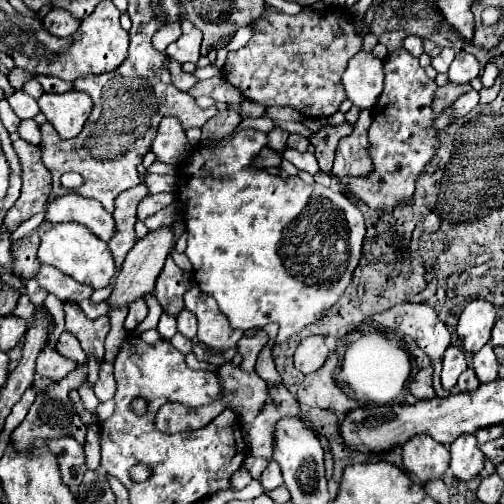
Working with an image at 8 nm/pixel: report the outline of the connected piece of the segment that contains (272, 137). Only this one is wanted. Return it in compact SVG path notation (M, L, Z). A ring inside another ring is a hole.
M274 127L270 133L268 133L268 147L276 153L284 153L286 151L286 139L288 139L288 131L280 129L280 127Z

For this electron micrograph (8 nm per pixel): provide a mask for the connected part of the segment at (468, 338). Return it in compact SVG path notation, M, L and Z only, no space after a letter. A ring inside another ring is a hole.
M484 299L470 301L460 313L460 319L456 325L456 333L462 343L462 349L470 353L480 351L482 345L490 341L490 331L496 317L498 317L498 311L492 303Z

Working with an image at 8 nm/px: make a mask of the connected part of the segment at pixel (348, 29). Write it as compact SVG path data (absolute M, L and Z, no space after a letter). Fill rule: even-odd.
M266 7L264 13L252 23L254 25L252 39L242 49L228 53L226 63L222 67L222 75L230 85L238 87L242 95L250 101L262 103L266 107L288 105L294 107L304 117L330 117L338 111L340 103L346 99L344 87L340 83L344 67L362 49L362 35L354 29L354 23L356 23L354 15L350 15L350 11L342 7L332 7L324 11L304 7L302 13L298 15L286 15L276 7Z

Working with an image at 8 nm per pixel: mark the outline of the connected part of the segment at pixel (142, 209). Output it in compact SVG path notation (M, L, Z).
M156 193L156 195L146 195L140 205L138 205L138 219L144 221L150 215L154 215L156 211L166 207L166 193Z

